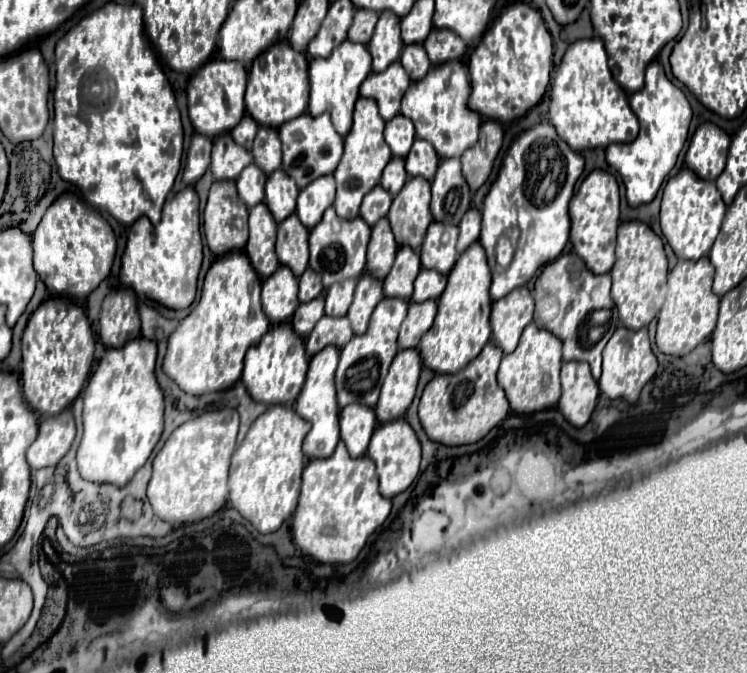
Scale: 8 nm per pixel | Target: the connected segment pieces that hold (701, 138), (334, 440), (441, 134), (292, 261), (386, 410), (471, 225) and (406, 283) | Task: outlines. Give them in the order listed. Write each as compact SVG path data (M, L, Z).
M706 122L698 126L690 140L690 148L686 152L686 166L702 180L716 180L726 166L728 146L730 136L716 124Z
M326 346L324 350L320 350L312 360L310 360L310 368L308 368L308 376L304 382L304 388L298 396L298 400L294 402L294 410L296 414L300 414L304 420L308 420L312 424L310 432L304 438L304 454L308 458L328 458L332 456L334 448L340 440L340 432L338 432L338 402L336 402L336 386L334 386L334 372L338 366L338 358L340 358L340 350L336 346Z
M460 60L434 66L420 82L412 82L402 98L402 114L416 126L416 138L428 140L440 158L458 158L464 150L478 142L480 116L468 110L470 78Z
M296 214L278 224L276 254L282 266L288 266L296 278L308 268L308 228L302 226Z
M416 348L400 350L390 366L386 382L382 386L380 400L376 404L378 422L390 422L402 418L414 400L422 360Z
M470 208L468 214L464 214L462 222L458 224L458 228L460 228L458 250L460 250L460 252L464 252L470 244L478 242L478 238L480 238L480 224L482 224L480 212L478 212L476 208Z
M400 246L396 254L396 262L390 274L384 278L384 296L386 298L412 298L414 280L420 272L420 256L410 246Z

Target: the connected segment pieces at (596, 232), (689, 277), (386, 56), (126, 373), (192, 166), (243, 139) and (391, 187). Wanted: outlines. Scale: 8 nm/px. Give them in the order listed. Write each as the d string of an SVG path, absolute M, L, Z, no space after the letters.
M604 170L590 172L570 202L570 220L572 220L570 240L574 252L586 262L586 268L594 274L610 272L616 260L614 244L616 228L620 224L620 196L616 178Z
M708 256L700 260L678 260L674 270L668 274L668 296L658 314L656 330L656 344L660 352L684 356L712 336L720 306L720 298L712 292L712 278L714 266L710 264Z
M382 12L374 36L368 42L368 52L372 54L372 70L384 72L392 62L400 58L402 46L400 20L392 12Z
M136 338L122 348L108 348L104 358L98 362L96 372L90 376L88 386L84 388L84 434L78 446L78 472L84 480L96 484L112 484L112 486L126 486L132 476L144 466L148 456L152 454L154 446L158 444L162 430L164 430L164 394L156 382L156 342L148 338Z
M196 134L190 142L186 154L186 168L182 174L182 182L186 186L194 186L204 176L204 172L210 166L210 152L212 152L212 140Z
M246 114L230 134L238 146L244 146L244 150L250 150L254 136L256 136L256 130L258 130L258 124L252 120L252 116Z
M392 158L382 172L380 186L384 190L388 190L388 194L396 196L402 190L402 186L406 184L406 180L408 180L408 174L404 170L404 160L402 158Z

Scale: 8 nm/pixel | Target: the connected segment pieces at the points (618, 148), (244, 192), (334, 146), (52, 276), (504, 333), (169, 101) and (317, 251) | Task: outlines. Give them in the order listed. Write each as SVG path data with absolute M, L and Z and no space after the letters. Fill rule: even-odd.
M654 60L646 68L646 84L642 90L630 96L630 108L640 122L640 134L630 144L612 144L606 148L606 162L622 176L626 186L626 198L630 206L652 202L658 188L676 164L676 158L686 142L692 108L680 88L676 88L664 74L664 68Z
M256 164L246 166L236 180L240 200L248 208L260 204L264 200L264 184L266 184L266 174Z
M308 112L282 124L278 128L280 140L282 140L282 150L284 150L284 160L282 160L282 170L296 182L296 186L300 186L300 190L304 186L308 186L308 182L332 174L342 158L342 146L344 146L344 138L334 130L330 116L322 114L318 118L312 118Z
M66 192L46 210L32 236L34 270L50 294L68 298L86 298L110 274L116 254L116 236L110 224L84 200Z
M526 286L512 290L508 296L492 304L492 340L506 354L514 352L522 330L532 322L534 298Z
M108 2L108 4L104 4L100 10L96 10L94 14L90 14L90 16L86 16L80 24L76 24L64 38L60 38L58 40L58 44L56 44L56 86L54 86L54 158L56 158L56 166L58 166L58 174L60 174L60 178L64 178L64 180L68 180L68 182L72 182L72 184L76 184L76 186L80 186L80 190L82 190L82 194L84 194L84 198L86 198L86 202L90 204L90 206L94 206L94 208L104 208L110 216L114 216L120 224L126 224L126 226L130 226L136 218L140 218L140 216L148 216L150 218L150 222L156 226L156 222L160 222L160 214L162 214L162 206L164 206L164 202L166 202L166 196L168 196L168 192L172 190L172 186L174 186L174 180L176 180L176 176L178 176L178 170L180 170L180 164L182 164L182 142L184 142L184 134L182 134L182 122L180 122L180 112L178 112L178 108L174 110L174 106L176 106L176 100L174 100L174 94L172 94L172 88L170 88L170 84L168 84L168 80L166 80L166 76L164 76L164 72L162 72L162 68L158 66L158 60L156 60L156 54L154 54L154 50L152 50L152 46L148 44L148 40L146 40L146 36L144 36L144 22L142 22L142 10L140 10L140 6L122 6L122 4L116 4L116 2ZM94 68L104 68L106 72L110 72L112 74L112 78L114 78L114 84L116 84L116 94L114 94L114 98L110 100L110 104L108 104L108 108L104 110L104 112L88 112L86 116L82 116L82 102L80 102L80 82L82 82L82 76L86 74L86 70L94 70ZM140 128L148 128L148 146L144 146L144 140L138 136L140 132L144 132L144 130L140 130Z
M332 206L324 212L322 220L310 230L310 268L322 276L324 288L332 282L342 282L348 278L360 278L366 268L366 248L370 240L370 226L358 216L354 220L338 218Z

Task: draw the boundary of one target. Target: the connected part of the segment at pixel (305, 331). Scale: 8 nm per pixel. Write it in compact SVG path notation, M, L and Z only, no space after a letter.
M320 296L320 298L300 304L296 308L296 314L292 316L292 326L294 326L296 334L308 336L322 316L324 316L324 298Z

